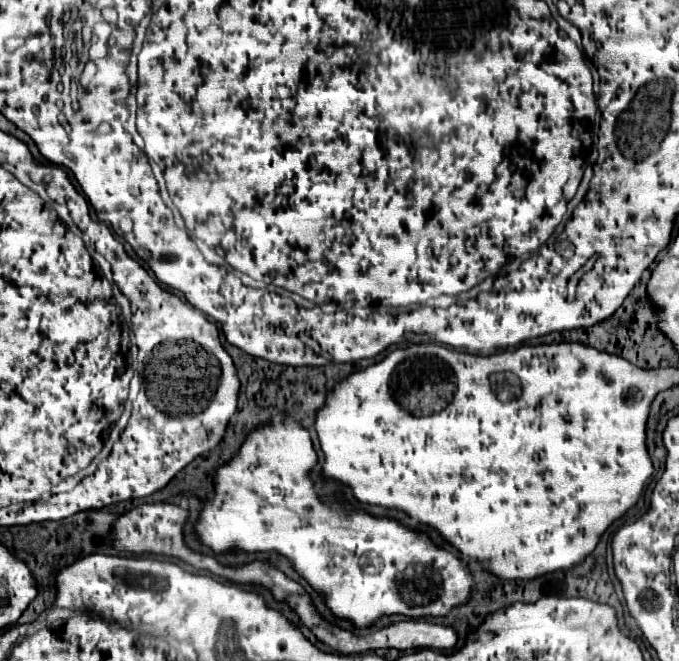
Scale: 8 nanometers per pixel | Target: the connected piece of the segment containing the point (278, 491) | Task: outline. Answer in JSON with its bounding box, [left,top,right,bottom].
[195,414,473,628]

